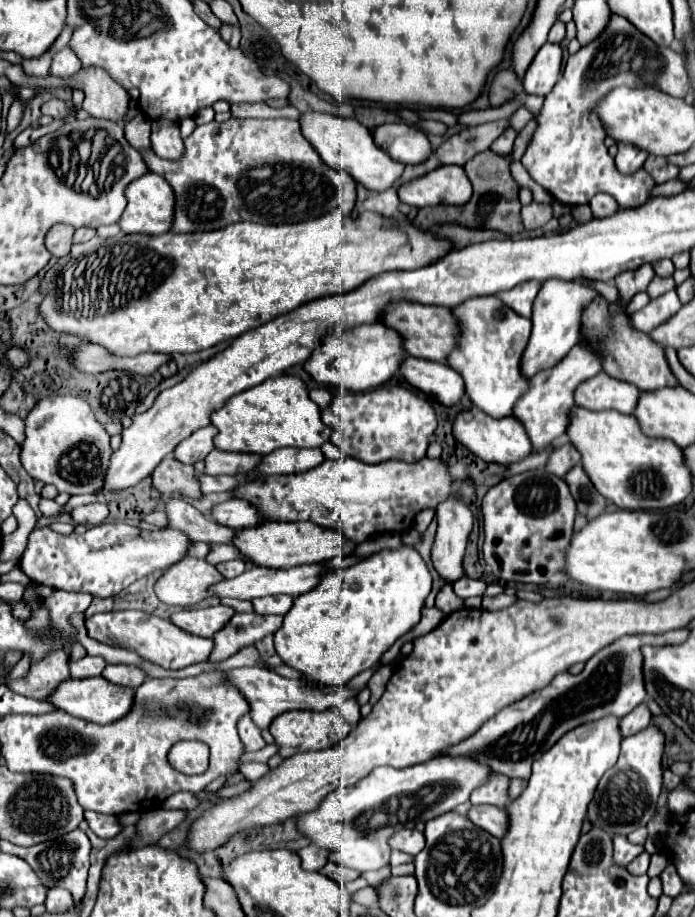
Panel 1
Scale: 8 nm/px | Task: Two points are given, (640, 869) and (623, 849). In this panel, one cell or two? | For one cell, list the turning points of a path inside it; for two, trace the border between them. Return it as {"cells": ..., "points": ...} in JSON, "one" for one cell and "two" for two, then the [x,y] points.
{"cells":"two","points":[[627,868],[628,865],[636,857],[638,857],[640,853],[643,853],[645,850]]}

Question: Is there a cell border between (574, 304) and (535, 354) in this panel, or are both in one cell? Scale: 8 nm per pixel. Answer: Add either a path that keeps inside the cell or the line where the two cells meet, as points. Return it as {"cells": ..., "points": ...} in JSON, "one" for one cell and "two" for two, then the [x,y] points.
{"cells":"one","points":[[542,342]]}

